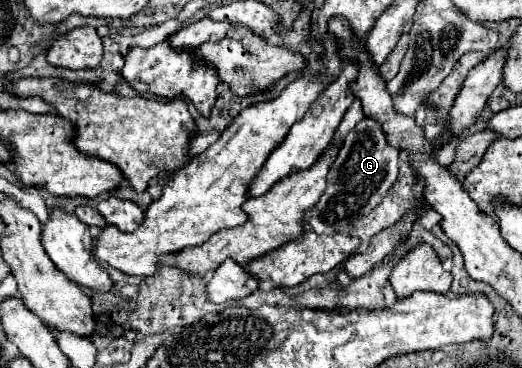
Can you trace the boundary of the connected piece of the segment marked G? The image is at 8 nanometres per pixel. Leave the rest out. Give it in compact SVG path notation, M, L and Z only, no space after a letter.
M366 116L360 120L346 136L332 170L328 172L328 186L324 196L320 198L320 204L316 204L316 210L308 214L308 224L314 228L316 234L336 234L346 232L346 228L364 214L370 214L372 208L376 208L378 202L386 196L390 186L398 178L398 156L400 150L394 146L388 146L386 134L382 126Z

